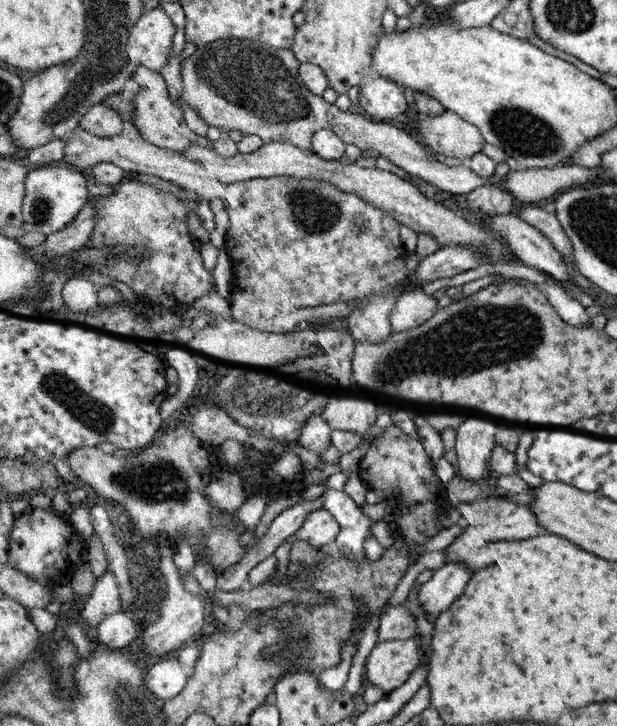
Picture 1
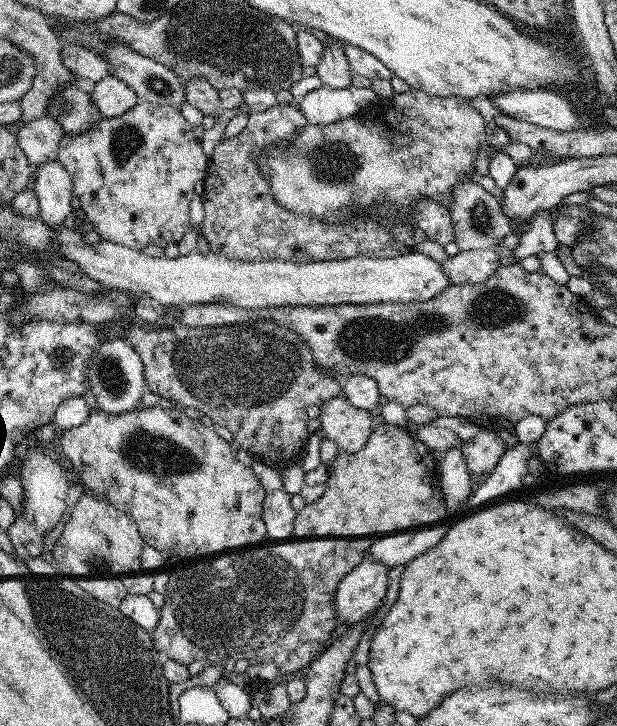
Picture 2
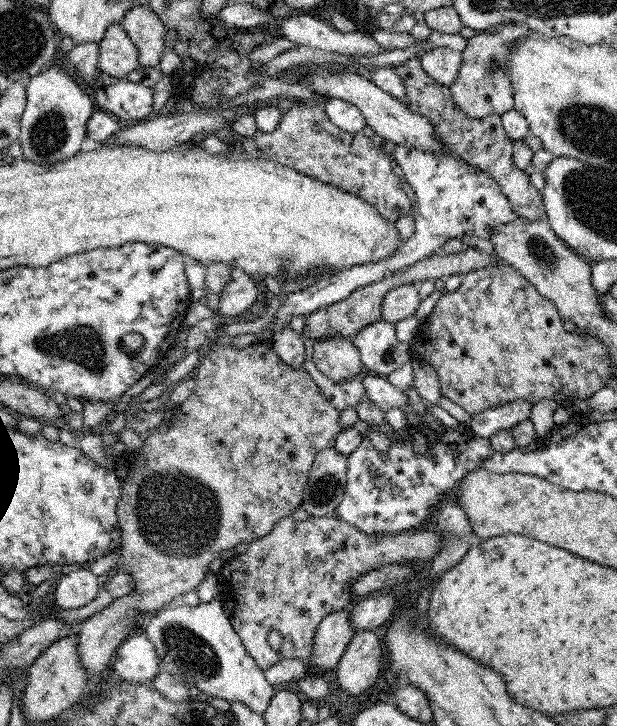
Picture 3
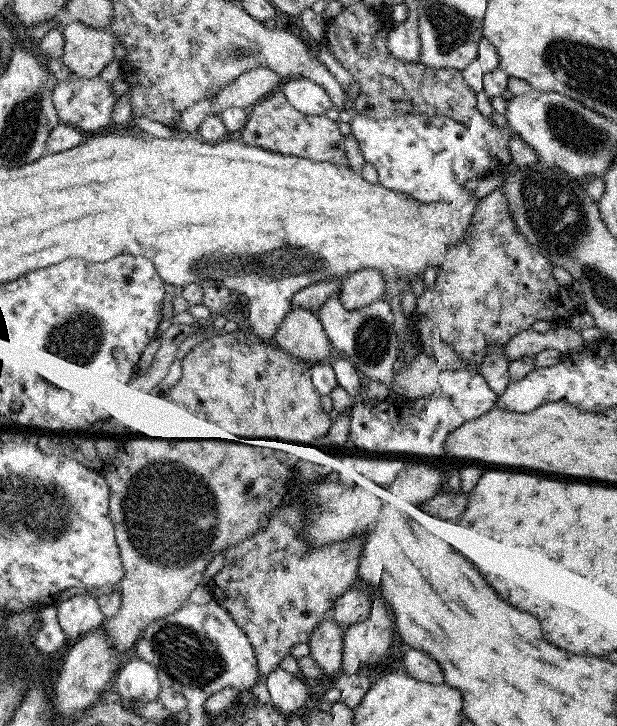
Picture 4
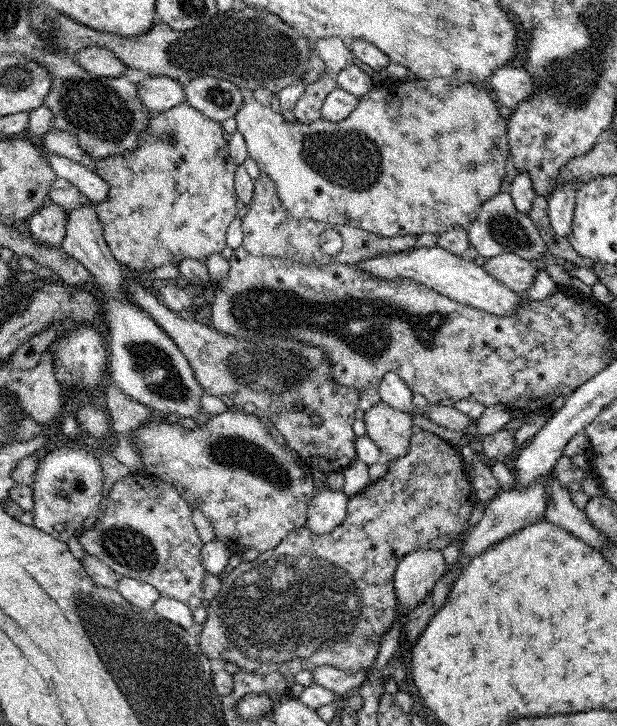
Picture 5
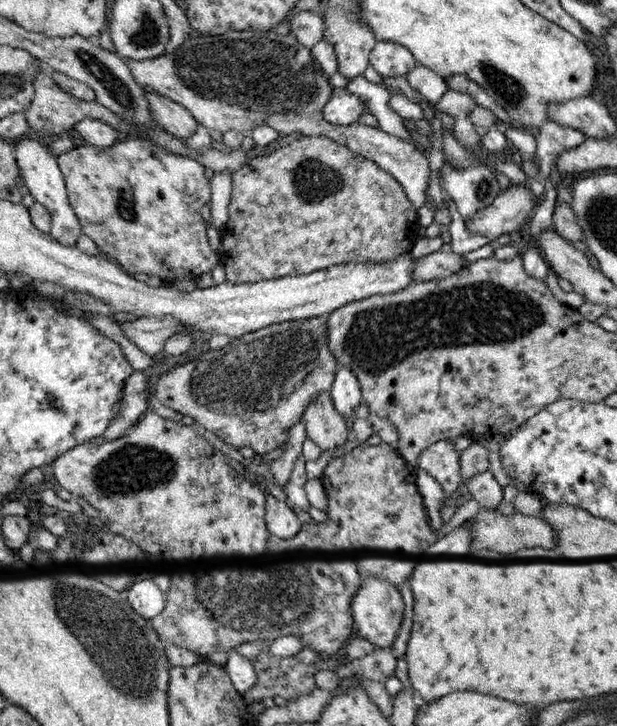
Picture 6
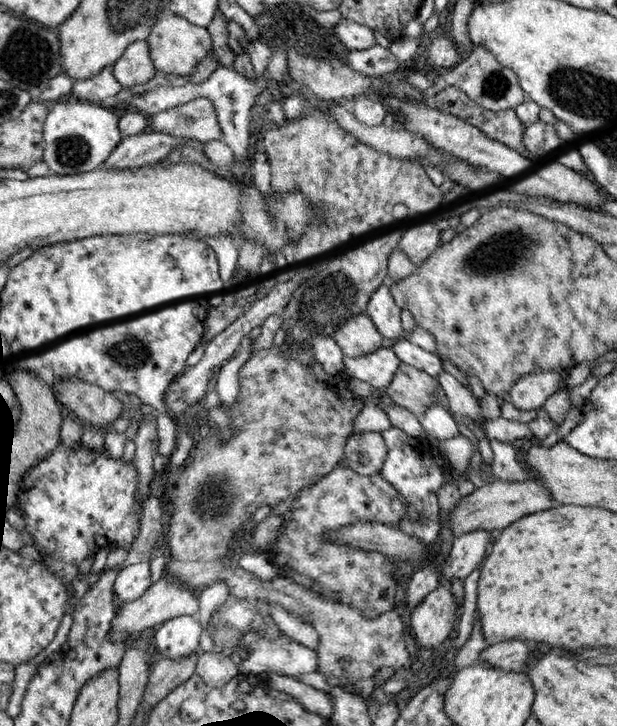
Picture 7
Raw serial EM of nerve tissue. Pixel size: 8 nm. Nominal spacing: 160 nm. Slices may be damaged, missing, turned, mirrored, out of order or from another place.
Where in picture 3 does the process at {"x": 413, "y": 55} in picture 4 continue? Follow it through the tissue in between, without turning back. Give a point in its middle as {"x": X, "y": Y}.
{"x": 445, "y": 64}

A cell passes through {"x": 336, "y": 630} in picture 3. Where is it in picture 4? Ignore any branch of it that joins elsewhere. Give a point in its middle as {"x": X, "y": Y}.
{"x": 326, "y": 645}

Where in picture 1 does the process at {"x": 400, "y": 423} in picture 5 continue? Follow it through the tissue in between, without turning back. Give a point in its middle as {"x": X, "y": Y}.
{"x": 352, "y": 407}

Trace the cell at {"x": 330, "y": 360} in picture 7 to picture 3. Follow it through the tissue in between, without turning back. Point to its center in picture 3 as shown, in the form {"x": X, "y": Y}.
{"x": 291, "y": 347}

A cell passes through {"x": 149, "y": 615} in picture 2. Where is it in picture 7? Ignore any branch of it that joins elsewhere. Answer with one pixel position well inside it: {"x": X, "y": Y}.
{"x": 180, "y": 637}

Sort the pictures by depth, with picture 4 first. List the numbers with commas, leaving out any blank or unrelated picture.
4, 3, 7, 1, 6, 2, 5

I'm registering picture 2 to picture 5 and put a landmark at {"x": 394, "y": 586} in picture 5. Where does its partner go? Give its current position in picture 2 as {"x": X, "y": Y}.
{"x": 335, "y": 581}

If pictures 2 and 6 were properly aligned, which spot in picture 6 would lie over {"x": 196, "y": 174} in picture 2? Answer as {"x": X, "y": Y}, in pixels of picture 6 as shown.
{"x": 207, "y": 210}

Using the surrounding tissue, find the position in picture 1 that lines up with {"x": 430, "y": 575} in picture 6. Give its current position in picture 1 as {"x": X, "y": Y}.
{"x": 455, "y": 612}

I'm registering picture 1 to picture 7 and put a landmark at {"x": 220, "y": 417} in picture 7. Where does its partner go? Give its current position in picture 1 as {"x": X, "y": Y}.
{"x": 190, "y": 479}

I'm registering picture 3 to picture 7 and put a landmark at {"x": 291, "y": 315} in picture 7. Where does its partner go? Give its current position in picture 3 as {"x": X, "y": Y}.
{"x": 273, "y": 341}

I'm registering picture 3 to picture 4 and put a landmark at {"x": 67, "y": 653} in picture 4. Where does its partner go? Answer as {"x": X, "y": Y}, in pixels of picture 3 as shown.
{"x": 57, "y": 632}

